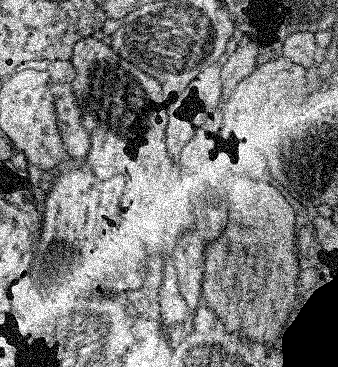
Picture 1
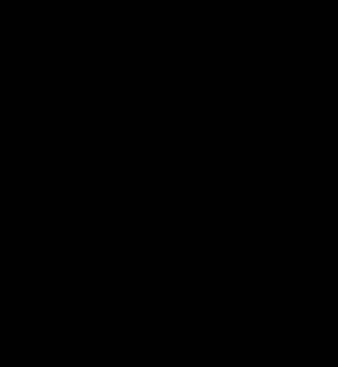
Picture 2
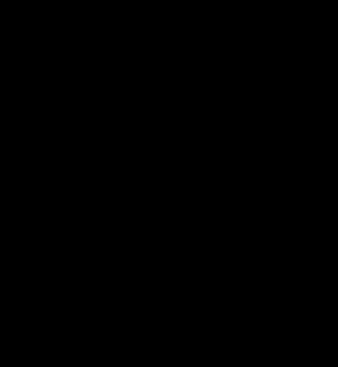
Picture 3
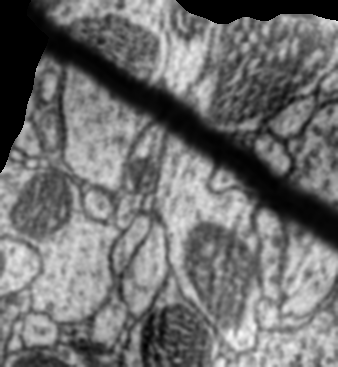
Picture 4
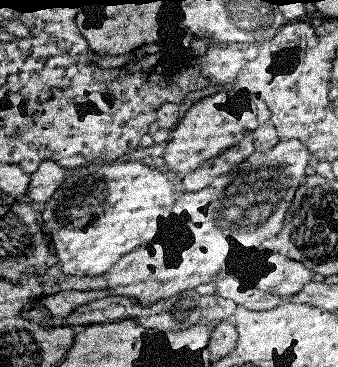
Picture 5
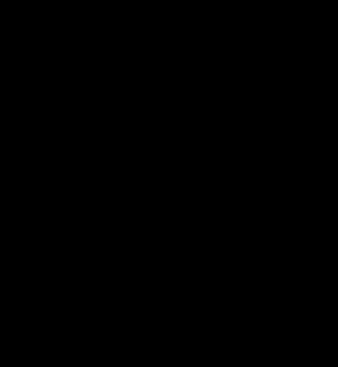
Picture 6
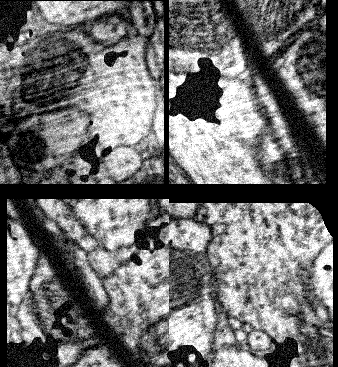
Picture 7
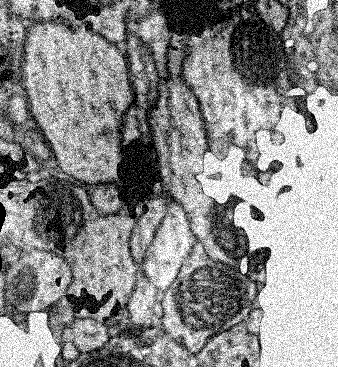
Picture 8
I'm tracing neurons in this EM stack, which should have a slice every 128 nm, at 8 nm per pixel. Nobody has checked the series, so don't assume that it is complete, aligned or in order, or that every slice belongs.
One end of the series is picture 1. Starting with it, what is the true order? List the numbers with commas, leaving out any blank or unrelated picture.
1, 4, 5, 8, 7

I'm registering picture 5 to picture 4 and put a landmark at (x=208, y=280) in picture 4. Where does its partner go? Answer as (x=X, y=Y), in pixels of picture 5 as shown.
(x=261, y=208)

